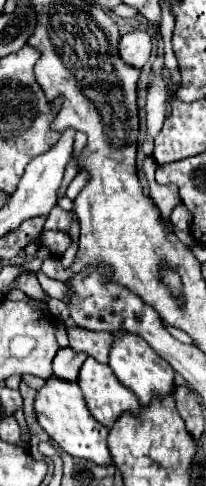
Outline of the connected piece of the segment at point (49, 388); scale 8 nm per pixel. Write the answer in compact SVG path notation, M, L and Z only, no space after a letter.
M56 375L48 377L44 381L44 385L36 391L34 411L36 411L38 425L68 455L80 457L80 459L90 459L90 461L94 461L98 465L108 465L108 461L110 461L110 451L108 451L108 445L106 445L108 429L104 425L100 425L96 419L92 419L90 411L86 409L82 391L80 391L76 381L66 381L66 379L60 379Z

